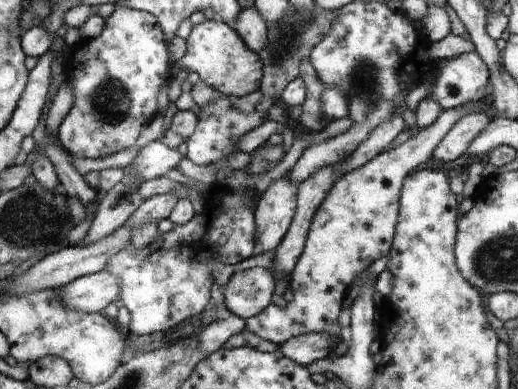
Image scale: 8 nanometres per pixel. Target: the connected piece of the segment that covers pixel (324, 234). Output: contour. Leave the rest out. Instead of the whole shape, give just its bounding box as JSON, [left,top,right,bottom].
[244,100,485,354]

